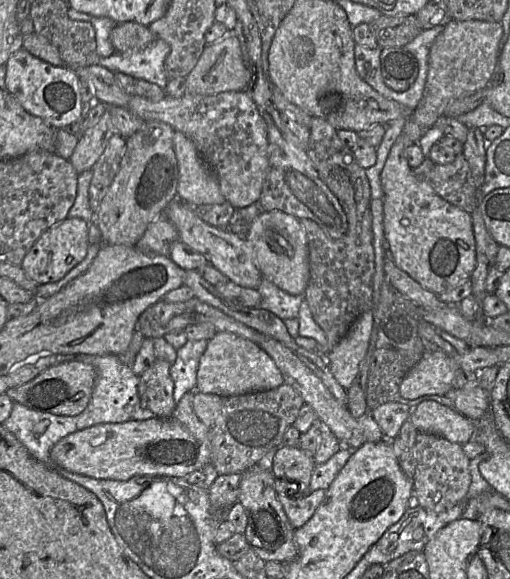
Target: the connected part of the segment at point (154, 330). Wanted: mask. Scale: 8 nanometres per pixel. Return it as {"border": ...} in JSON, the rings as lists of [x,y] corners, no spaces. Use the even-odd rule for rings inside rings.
{"border":[[[193,297],[184,302],[175,303],[159,300],[155,304],[148,307],[139,316],[135,324],[135,331],[140,332],[145,337],[151,338],[153,340],[154,338],[163,337],[166,333],[177,330],[184,330],[189,325],[199,323],[210,323],[215,327],[217,332],[230,332],[246,338],[257,345],[262,343],[264,336],[267,336],[226,315],[221,310],[204,303],[196,297]]]}

